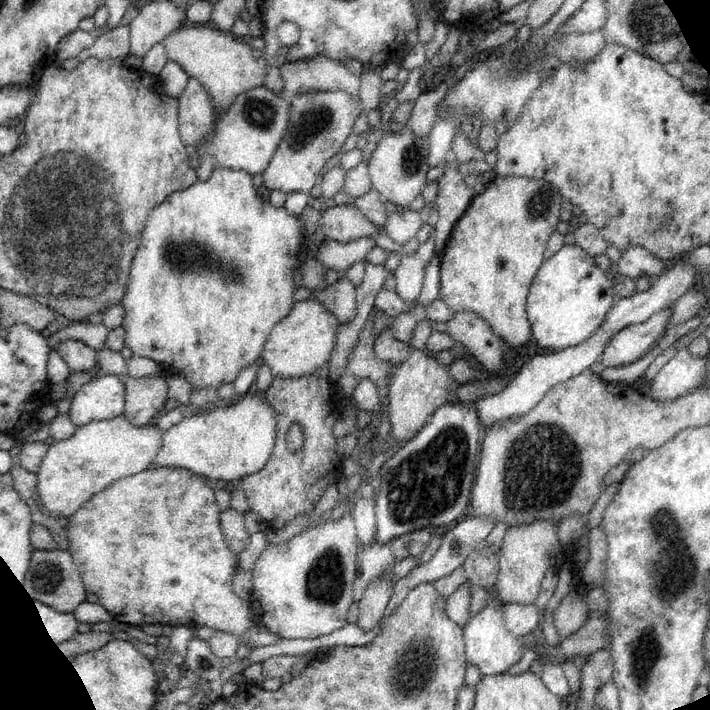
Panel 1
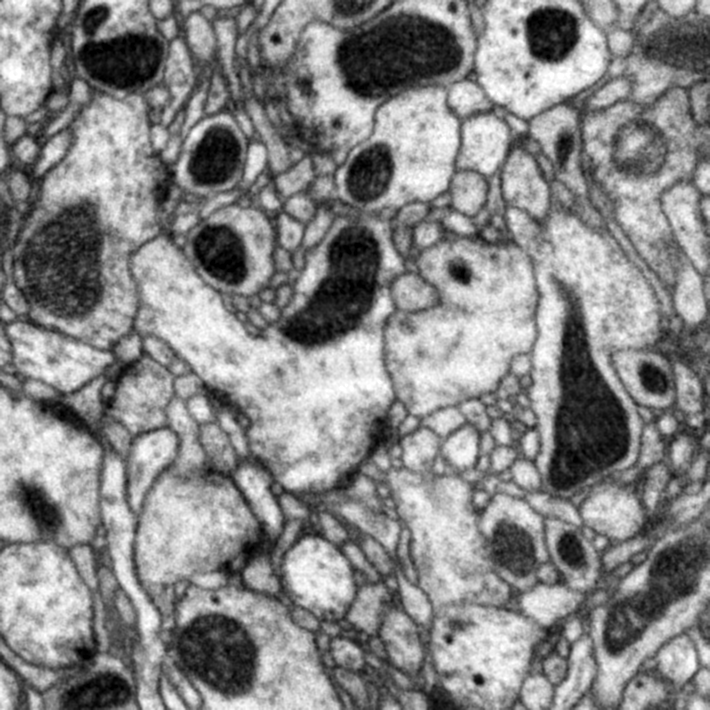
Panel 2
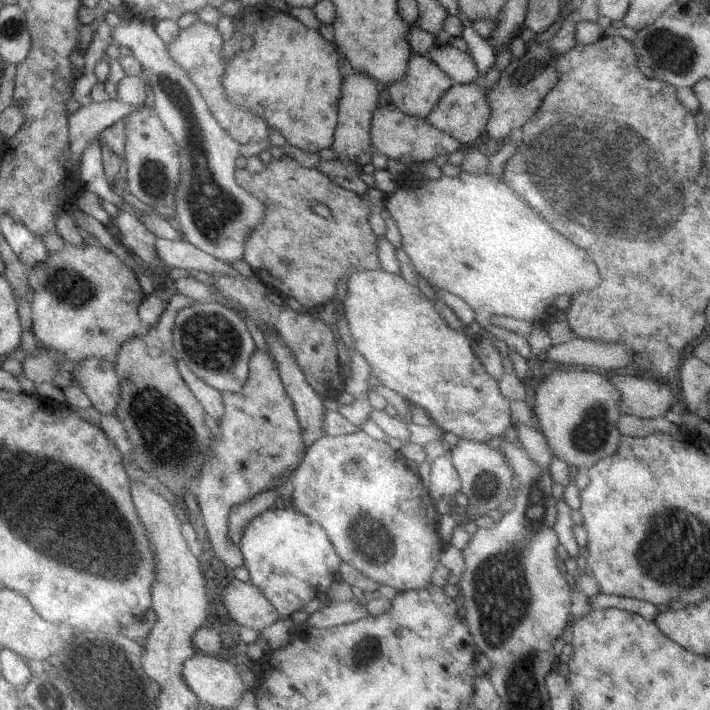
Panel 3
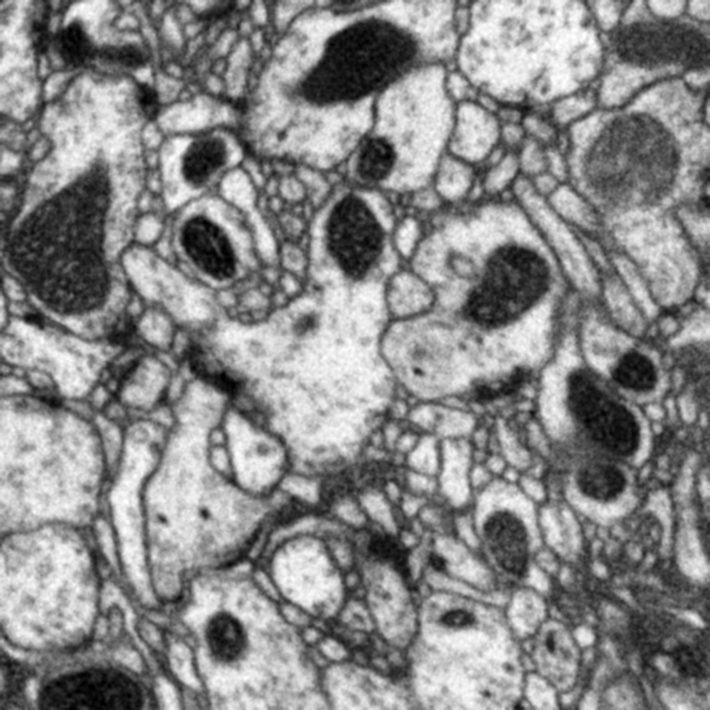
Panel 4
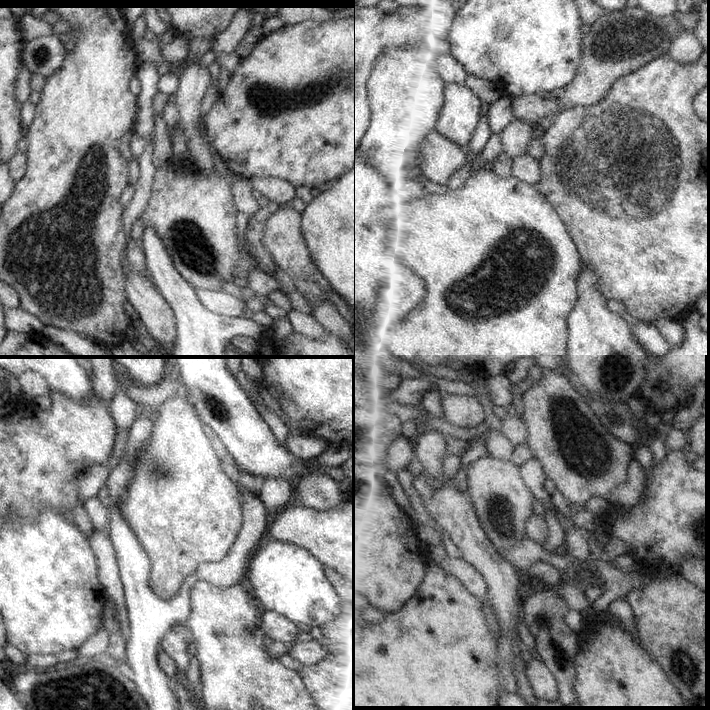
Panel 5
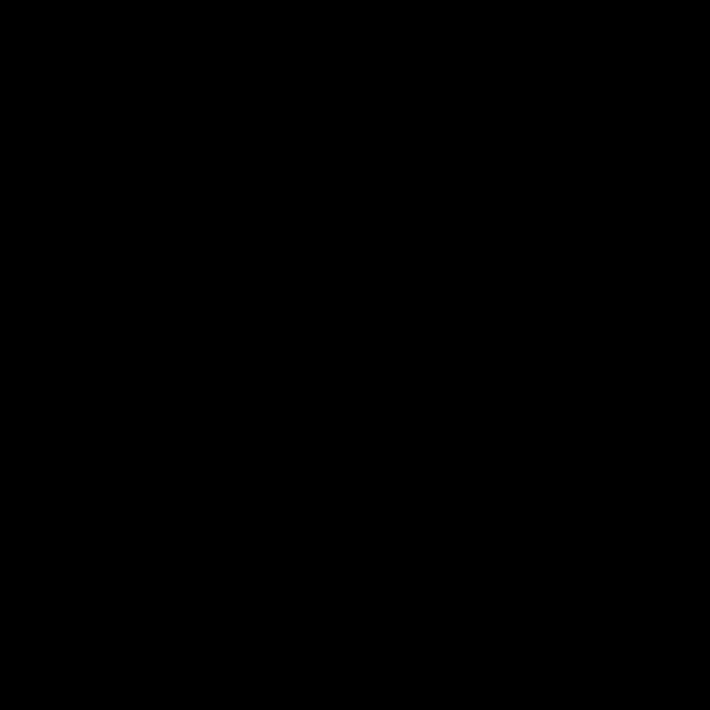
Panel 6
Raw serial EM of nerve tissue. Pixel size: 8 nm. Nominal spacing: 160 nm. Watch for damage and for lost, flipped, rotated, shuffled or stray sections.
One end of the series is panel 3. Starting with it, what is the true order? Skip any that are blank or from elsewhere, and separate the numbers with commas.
3, 1, 5, 4, 2

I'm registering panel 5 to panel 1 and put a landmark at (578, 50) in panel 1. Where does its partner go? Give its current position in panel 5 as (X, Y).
(497, 692)

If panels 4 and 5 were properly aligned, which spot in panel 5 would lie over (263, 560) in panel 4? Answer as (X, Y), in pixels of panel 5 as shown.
(258, 570)

